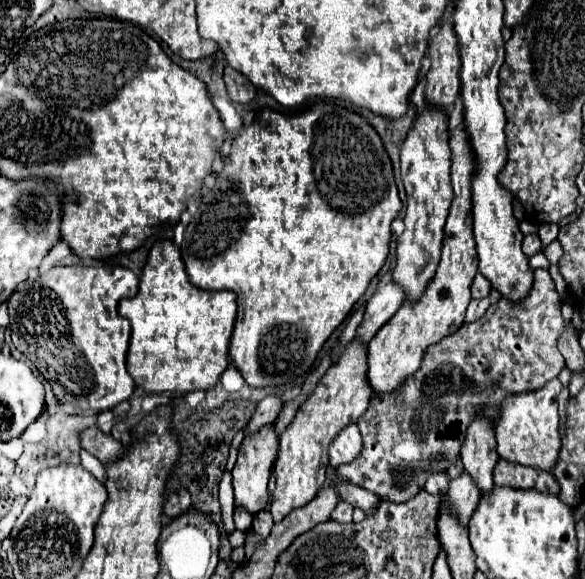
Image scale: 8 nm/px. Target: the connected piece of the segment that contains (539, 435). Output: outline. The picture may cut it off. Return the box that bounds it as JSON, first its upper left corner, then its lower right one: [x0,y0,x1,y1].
[496,378,560,470]

